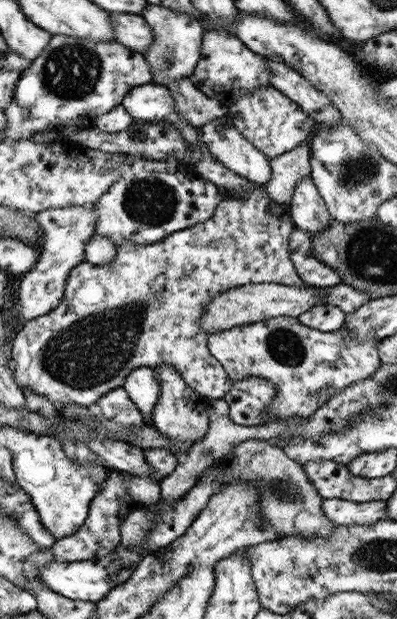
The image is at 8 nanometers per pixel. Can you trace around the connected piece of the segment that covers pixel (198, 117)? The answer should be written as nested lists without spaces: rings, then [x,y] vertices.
[[[189,78],[173,81],[167,87],[174,100],[175,113],[183,115],[193,127],[201,128],[211,120],[228,115],[228,108],[197,90]]]

